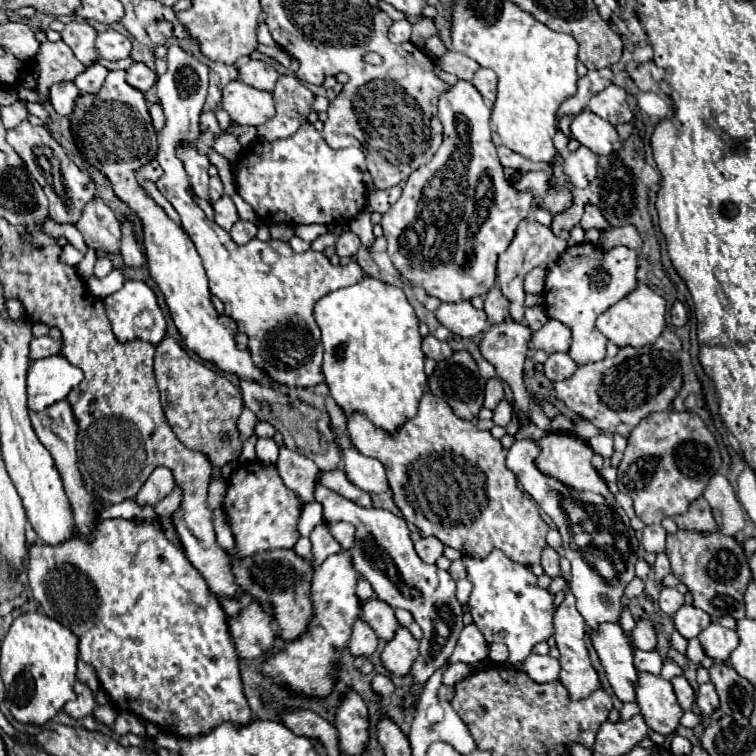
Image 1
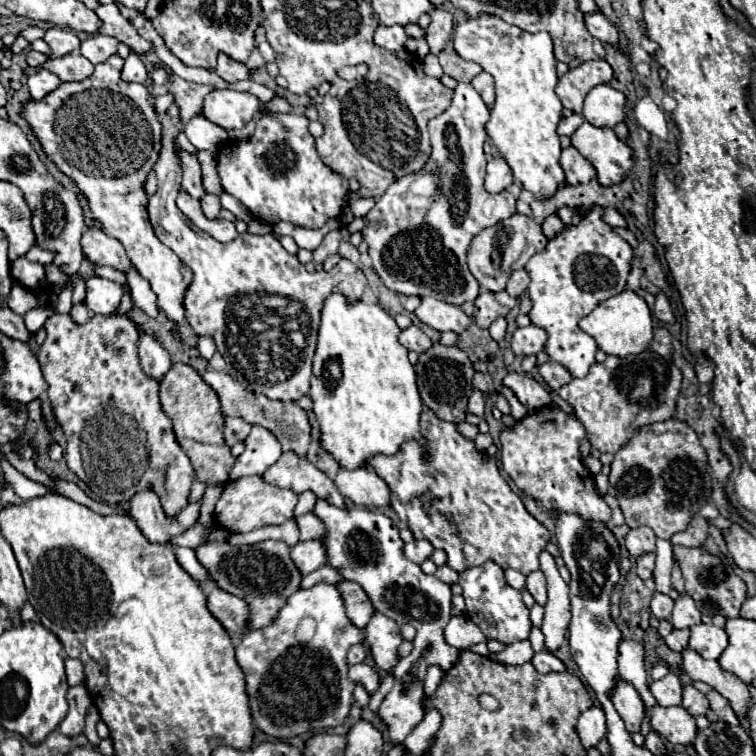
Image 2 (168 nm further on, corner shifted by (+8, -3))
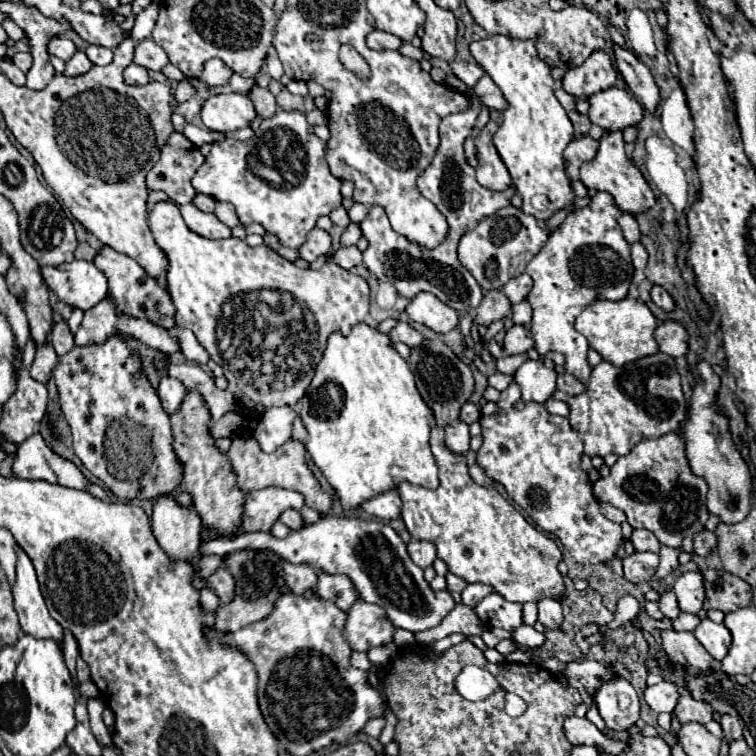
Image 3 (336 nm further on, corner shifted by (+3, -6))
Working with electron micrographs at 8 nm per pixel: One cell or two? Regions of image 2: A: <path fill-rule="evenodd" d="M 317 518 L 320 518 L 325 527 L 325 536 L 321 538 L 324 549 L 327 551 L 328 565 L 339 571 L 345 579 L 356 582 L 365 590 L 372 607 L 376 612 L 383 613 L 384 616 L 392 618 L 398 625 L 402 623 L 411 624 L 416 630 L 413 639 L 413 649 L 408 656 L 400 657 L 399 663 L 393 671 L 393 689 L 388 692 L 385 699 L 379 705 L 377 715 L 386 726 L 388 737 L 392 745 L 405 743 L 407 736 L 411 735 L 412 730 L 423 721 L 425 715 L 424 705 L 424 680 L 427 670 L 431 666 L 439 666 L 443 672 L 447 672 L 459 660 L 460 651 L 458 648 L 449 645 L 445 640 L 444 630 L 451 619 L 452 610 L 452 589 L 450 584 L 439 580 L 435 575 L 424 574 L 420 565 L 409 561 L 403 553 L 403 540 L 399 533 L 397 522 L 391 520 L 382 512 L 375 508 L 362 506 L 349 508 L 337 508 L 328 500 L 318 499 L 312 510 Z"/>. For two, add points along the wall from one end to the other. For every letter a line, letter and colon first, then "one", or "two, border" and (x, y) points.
A: one

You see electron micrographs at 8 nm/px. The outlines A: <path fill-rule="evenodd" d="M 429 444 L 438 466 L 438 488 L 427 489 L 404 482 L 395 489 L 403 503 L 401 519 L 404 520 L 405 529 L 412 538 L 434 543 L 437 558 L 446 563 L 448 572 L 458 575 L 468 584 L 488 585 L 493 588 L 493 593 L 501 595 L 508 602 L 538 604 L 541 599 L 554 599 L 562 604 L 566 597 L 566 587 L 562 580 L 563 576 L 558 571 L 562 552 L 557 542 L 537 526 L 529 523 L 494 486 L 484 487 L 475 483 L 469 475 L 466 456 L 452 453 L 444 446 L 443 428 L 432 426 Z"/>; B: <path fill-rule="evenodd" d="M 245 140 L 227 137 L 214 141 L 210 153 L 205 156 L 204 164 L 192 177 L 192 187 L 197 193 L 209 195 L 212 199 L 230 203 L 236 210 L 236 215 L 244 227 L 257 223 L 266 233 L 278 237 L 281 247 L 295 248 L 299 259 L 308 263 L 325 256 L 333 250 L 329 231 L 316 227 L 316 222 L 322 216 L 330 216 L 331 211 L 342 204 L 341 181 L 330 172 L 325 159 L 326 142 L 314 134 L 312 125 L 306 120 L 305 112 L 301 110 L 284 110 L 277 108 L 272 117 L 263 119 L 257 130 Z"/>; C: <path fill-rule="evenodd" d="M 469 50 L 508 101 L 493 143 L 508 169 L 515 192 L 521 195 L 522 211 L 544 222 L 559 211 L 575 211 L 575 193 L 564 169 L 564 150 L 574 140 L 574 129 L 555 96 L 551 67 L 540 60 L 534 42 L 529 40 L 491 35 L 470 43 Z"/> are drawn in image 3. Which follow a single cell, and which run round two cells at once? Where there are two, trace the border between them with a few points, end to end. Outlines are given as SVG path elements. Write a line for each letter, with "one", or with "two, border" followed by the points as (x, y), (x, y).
A: one
B: two, border (315, 226), (306, 234), (303, 243), (295, 248)
C: one

